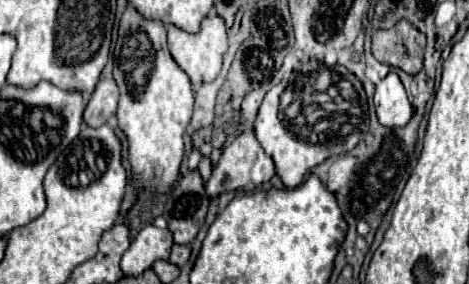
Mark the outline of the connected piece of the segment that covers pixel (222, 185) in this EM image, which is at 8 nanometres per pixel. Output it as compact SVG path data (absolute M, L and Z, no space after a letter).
M241 132L229 146L223 148L223 154L213 168L213 174L207 182L207 194L209 198L215 198L223 192L253 192L261 184L269 182L275 176L273 160L263 152L261 144L257 142L253 132Z

